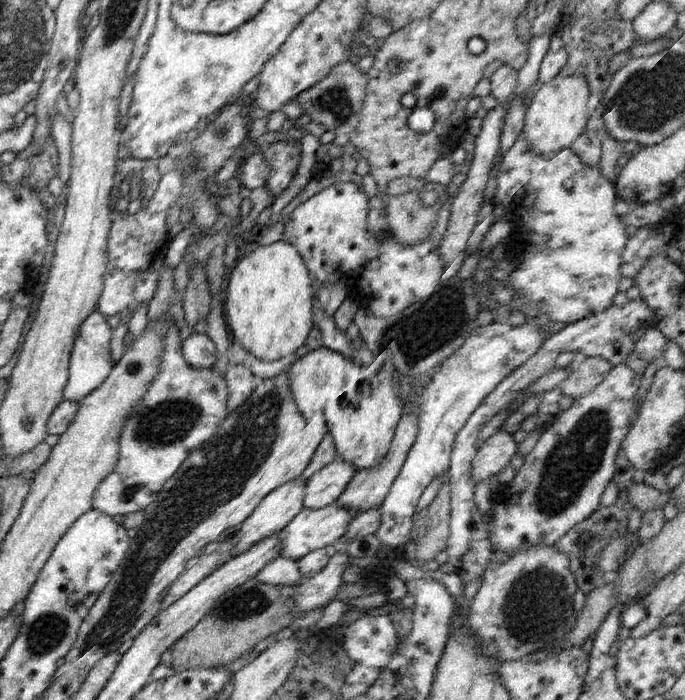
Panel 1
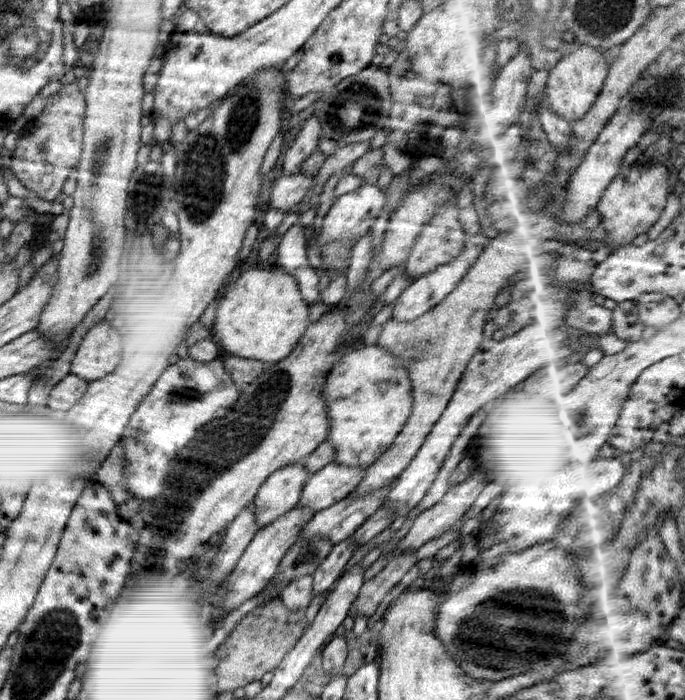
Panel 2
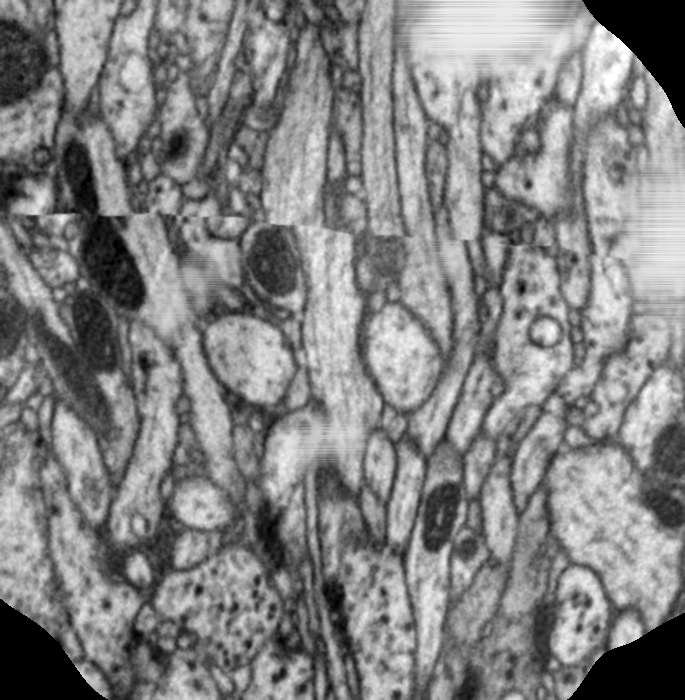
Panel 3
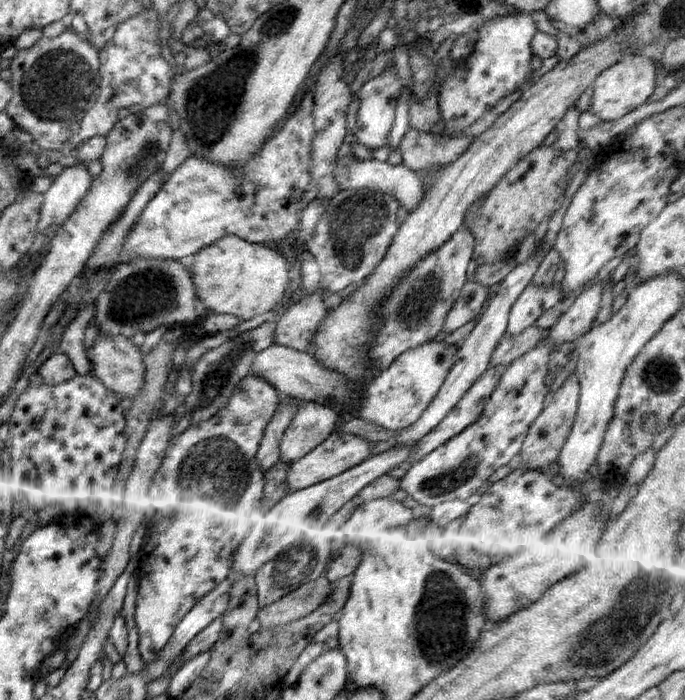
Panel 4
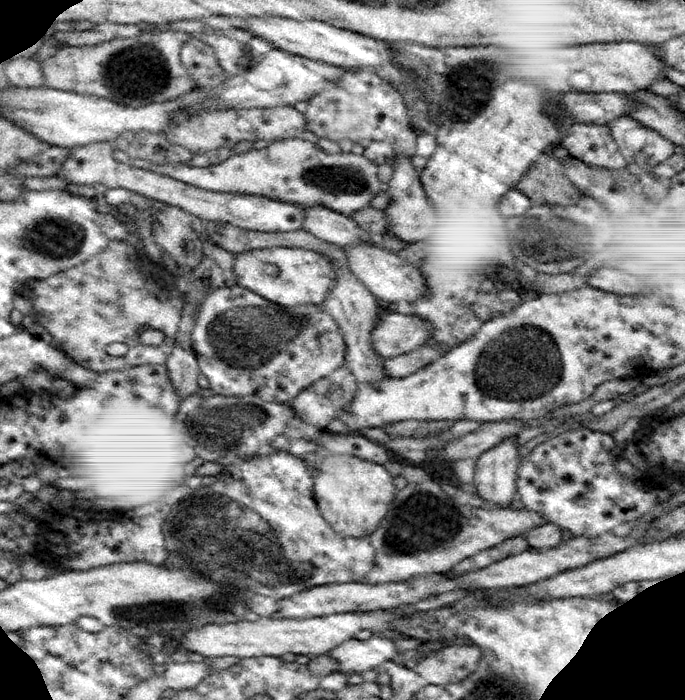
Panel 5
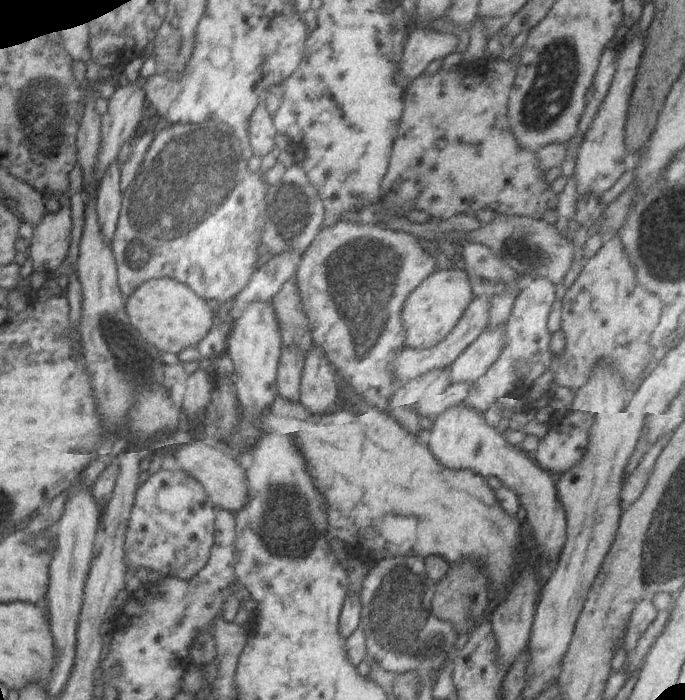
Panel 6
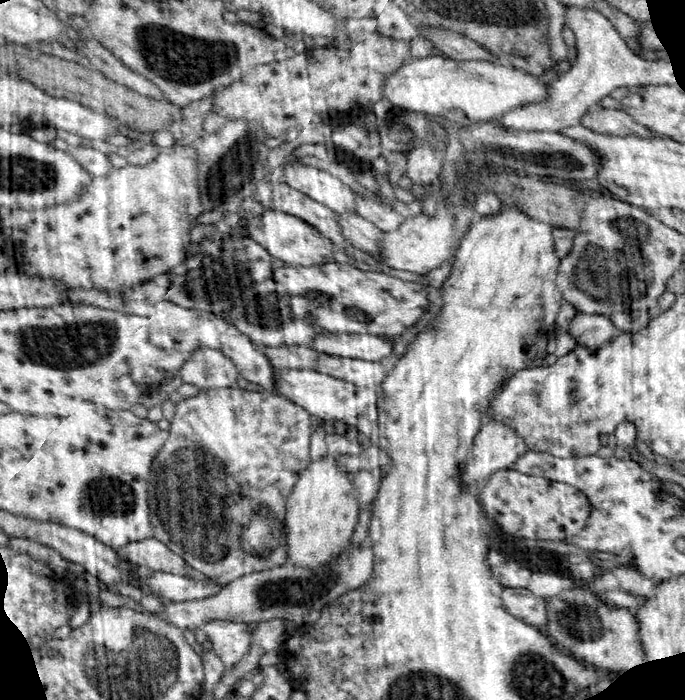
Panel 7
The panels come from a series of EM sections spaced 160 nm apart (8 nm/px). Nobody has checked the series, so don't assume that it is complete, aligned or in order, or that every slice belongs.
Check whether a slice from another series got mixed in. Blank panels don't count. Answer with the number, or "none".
none

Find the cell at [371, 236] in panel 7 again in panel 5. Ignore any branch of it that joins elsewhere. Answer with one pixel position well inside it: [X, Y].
[385, 273]

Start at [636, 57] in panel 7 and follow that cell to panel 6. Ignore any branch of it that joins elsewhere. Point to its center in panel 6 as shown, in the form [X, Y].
[461, 439]

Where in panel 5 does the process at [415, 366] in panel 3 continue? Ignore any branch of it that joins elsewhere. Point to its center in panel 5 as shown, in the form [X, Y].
[288, 275]

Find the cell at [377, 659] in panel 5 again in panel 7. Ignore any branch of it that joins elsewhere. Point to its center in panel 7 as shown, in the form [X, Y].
[230, 641]

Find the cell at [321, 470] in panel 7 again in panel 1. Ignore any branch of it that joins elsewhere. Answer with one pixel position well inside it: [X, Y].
[271, 301]

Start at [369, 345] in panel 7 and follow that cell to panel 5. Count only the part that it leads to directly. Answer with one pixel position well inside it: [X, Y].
[396, 333]

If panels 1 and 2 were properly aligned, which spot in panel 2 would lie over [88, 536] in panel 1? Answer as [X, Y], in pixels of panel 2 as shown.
[93, 522]

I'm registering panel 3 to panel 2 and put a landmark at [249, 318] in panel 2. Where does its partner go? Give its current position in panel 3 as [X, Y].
[257, 362]

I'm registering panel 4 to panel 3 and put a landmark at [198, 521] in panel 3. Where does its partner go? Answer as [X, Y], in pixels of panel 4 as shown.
[87, 353]

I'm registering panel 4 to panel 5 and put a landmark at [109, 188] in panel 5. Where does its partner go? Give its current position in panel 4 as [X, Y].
[592, 272]

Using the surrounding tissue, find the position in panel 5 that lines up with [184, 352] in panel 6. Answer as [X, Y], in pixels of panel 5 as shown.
[387, 481]

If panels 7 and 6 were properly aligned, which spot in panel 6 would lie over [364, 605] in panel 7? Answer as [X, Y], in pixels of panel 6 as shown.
[72, 349]

